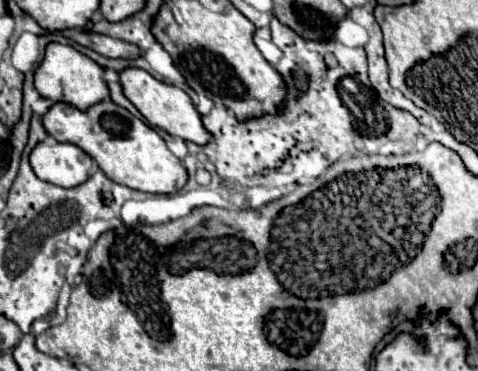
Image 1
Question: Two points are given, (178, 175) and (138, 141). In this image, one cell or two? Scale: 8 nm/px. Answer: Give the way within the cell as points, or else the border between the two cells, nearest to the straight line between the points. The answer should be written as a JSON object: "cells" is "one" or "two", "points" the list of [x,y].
{"cells":"one","points":[[147,146]]}

